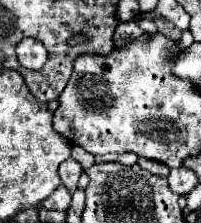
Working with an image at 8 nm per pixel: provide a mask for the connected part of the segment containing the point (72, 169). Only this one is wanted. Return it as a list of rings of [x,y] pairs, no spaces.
[[[69,157],[67,161],[63,161],[63,163],[59,165],[61,183],[67,187],[69,193],[73,193],[73,191],[77,189],[77,181],[79,181],[81,173],[83,173],[83,169],[81,169],[81,165],[79,165],[73,157]]]

